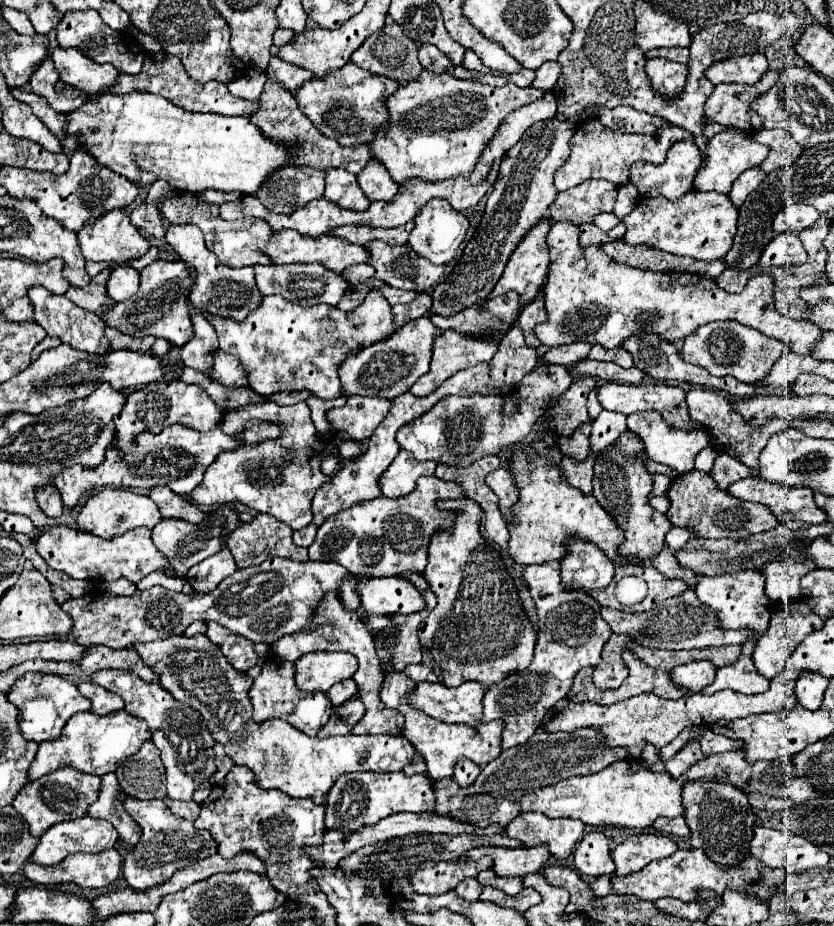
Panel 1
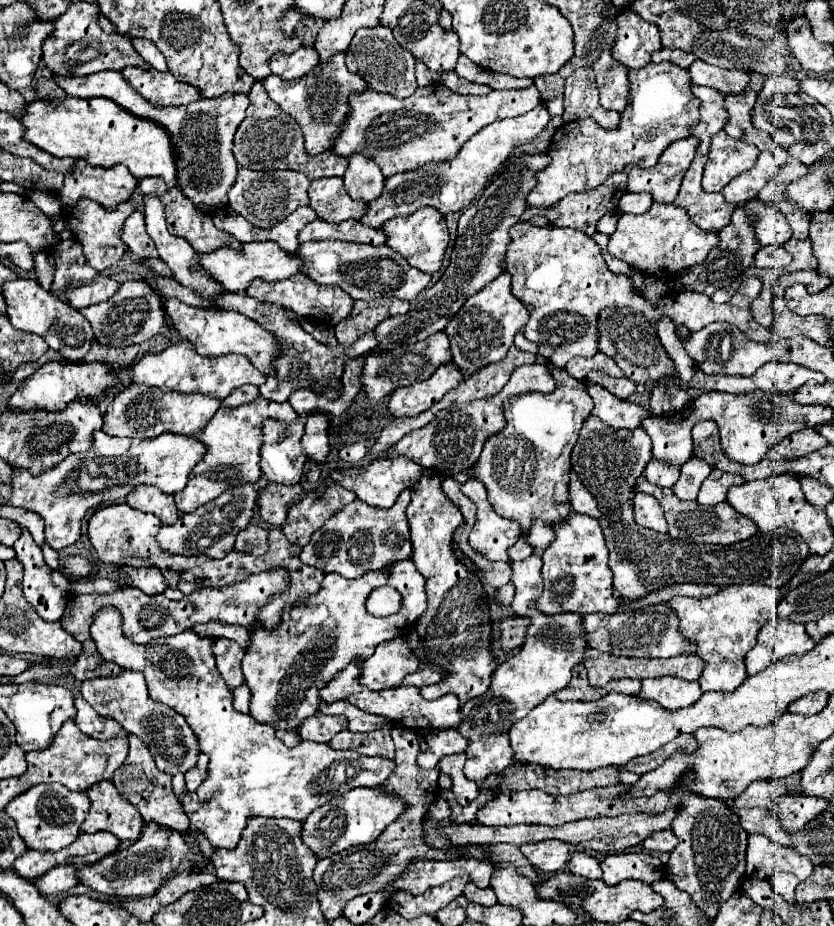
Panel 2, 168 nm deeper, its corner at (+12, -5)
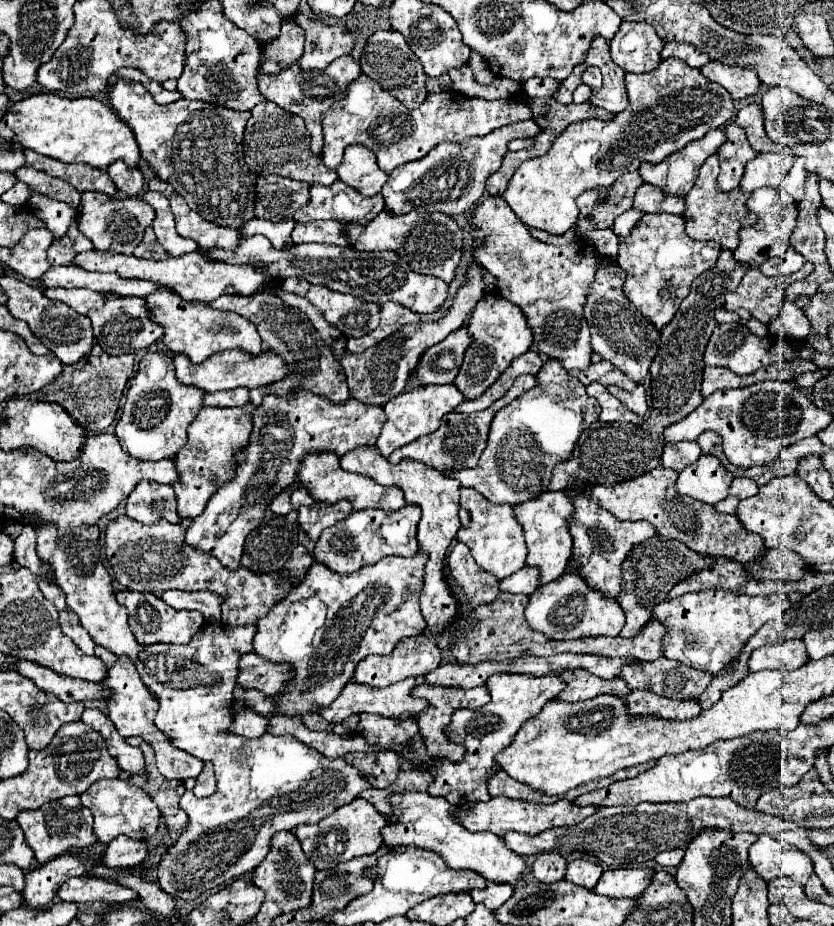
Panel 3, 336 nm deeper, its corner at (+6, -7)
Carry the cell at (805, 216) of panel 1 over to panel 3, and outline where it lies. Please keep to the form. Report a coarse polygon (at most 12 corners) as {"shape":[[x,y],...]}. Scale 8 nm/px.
{"shape":[[758,189],[734,259],[758,269],[790,247],[798,209],[782,189]]}

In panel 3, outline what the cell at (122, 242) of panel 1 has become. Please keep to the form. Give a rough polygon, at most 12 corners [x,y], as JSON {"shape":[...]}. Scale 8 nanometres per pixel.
{"shape":[[82,193],[78,229],[98,251],[132,255],[154,209]]}

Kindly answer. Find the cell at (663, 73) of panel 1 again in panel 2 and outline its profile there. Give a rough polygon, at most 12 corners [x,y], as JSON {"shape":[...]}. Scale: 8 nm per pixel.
{"shape":[[630,69],[618,129],[566,123],[528,207],[590,191],[630,163],[654,167],[690,135],[686,69]]}

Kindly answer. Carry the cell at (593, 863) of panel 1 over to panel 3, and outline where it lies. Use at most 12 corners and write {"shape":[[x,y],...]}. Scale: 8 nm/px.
{"shape":[[590,861],[568,863],[566,879],[594,889],[602,867]]}

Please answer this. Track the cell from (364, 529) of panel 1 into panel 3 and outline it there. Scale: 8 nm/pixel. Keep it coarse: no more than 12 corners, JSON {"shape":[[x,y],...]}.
{"shape":[[416,505],[354,511],[322,531],[314,559],[354,573],[420,547]]}

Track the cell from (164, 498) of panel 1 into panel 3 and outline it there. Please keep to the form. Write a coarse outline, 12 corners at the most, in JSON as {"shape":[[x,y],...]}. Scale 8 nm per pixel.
{"shape":[[140,481],[126,515],[180,523],[172,485]]}

